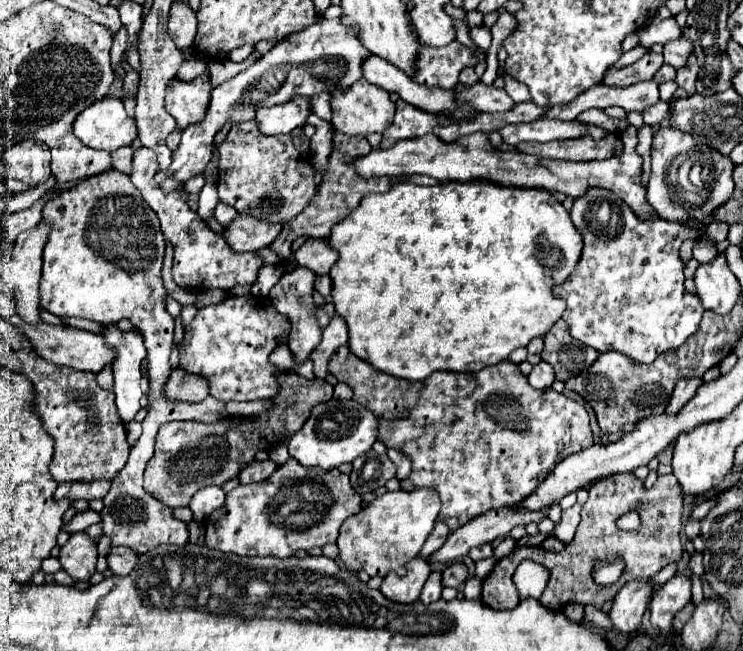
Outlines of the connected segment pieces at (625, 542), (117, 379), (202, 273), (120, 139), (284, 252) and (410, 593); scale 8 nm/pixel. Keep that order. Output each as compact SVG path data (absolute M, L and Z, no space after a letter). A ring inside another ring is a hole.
M612 474L612 476L606 476L598 482L594 482L590 488L588 488L588 500L586 504L582 506L582 520L578 524L578 530L576 530L576 536L574 540L562 550L562 552L548 552L544 550L542 546L518 546L510 556L498 560L496 568L490 572L488 578L484 578L484 588L482 588L482 602L488 604L490 608L494 610L508 610L508 608L516 608L520 598L518 598L518 590L512 582L512 576L514 576L514 570L518 568L518 564L526 558L534 560L534 562L540 562L544 564L548 570L550 570L550 582L542 594L542 606L546 606L548 610L564 610L566 604L572 604L572 602L578 602L578 604L592 604L596 608L600 608L604 602L612 600L622 582L632 576L632 578L652 578L656 572L660 572L666 564L670 562L678 562L680 560L680 554L682 554L682 544L680 544L680 518L682 518L682 488L678 486L678 480L668 474L668 476L658 476L658 480L654 482L652 488L644 488L644 484L634 476L634 474ZM626 512L638 512L642 524L636 531L622 531L616 527L616 521L620 518L620 514L626 514ZM618 546L634 546L634 552L620 552ZM622 558L624 562L624 574L622 578L616 582L616 584L610 584L610 586L602 586L602 584L596 584L594 578L592 578L592 564L596 562L610 562L610 560L618 560Z
M106 324L100 334L104 342L116 352L112 370L114 370L114 388L118 416L124 424L134 420L140 410L140 398L144 396L140 388L140 362L146 356L146 346L142 336L134 330L120 332L118 326Z
M144 146L134 150L130 180L142 192L150 208L156 210L162 222L164 236L174 244L174 268L172 268L174 282L182 288L196 290L196 292L210 290L210 288L230 290L232 286L238 286L238 284L252 284L256 280L258 268L262 266L262 260L258 258L258 254L234 252L220 234L210 230L210 226L194 210L190 210L186 202L178 198L176 192L164 194L160 190L160 186L154 182L156 172L158 172L158 162L154 158L154 152L150 152Z
M106 96L78 114L74 136L88 148L112 152L120 146L130 146L138 134L122 100Z
M334 134L334 152L330 156L330 166L326 172L326 178L322 180L322 184L316 190L314 202L310 202L310 206L298 214L298 218L290 220L284 224L282 234L276 238L276 242L270 246L274 250L274 254L278 254L280 262L288 262L292 258L292 242L298 236L312 236L312 238L324 238L330 234L330 228L338 222L342 222L352 210L354 206L360 204L360 200L370 194L370 192L386 192L390 190L390 178L358 178L358 188L356 188L356 174L354 170L350 170L350 166L346 166L346 162L350 162L350 158L356 158L358 154L368 154L372 150L372 146L368 144L366 138L358 136L358 138L346 138L344 134Z
M414 558L408 562L406 566L406 576L398 576L396 572L394 574L388 574L380 586L380 592L388 598L388 600L396 600L396 602L402 602L402 604L410 604L410 602L416 602L420 598L420 592L422 592L422 586L426 582L426 578L430 576L430 564L422 558Z

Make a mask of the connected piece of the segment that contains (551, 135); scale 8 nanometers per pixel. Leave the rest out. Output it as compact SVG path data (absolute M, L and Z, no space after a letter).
M540 118L534 122L504 126L499 133L506 144L516 146L518 142L550 142L550 140L564 140L564 138L580 138L582 134L602 138L606 130L592 124L580 124L576 120L562 122L562 120Z

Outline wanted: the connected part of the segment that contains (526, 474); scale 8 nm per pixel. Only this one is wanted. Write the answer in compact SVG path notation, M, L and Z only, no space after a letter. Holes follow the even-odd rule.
M346 346L338 348L332 358L328 372L338 378L338 382L348 384L354 390L354 400L374 410L380 418L380 434L388 448L396 448L412 458L412 472L406 480L402 480L402 488L408 492L430 488L436 490L442 500L442 516L440 522L446 522L450 532L464 526L474 516L502 506L516 506L522 498L530 496L542 480L554 470L562 458L586 450L594 444L594 436L590 430L590 414L576 400L566 398L564 394L554 392L552 388L538 390L528 384L526 376L520 372L518 364L504 360L498 366L486 368L486 384L478 382L478 376L468 376L470 388L460 388L458 376L454 372L434 372L430 378L422 382L410 382L402 378L394 378L390 374L374 370L368 362L362 362ZM384 412L398 414L396 420L384 420Z

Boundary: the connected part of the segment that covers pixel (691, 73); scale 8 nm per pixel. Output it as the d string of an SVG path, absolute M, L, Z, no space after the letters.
M690 54L688 58L688 64L684 68L678 70L678 76L676 76L676 84L680 88L684 88L688 94L694 94L696 88L694 88L694 82L698 78L698 66L696 66L696 56Z

